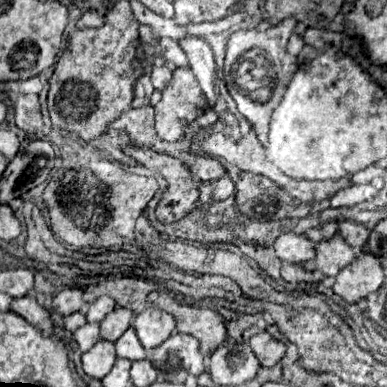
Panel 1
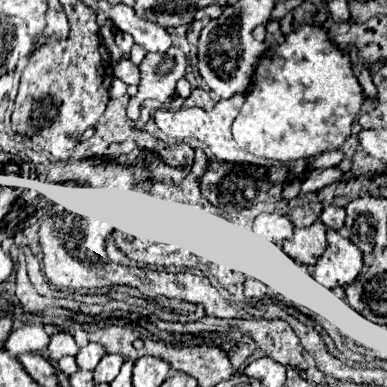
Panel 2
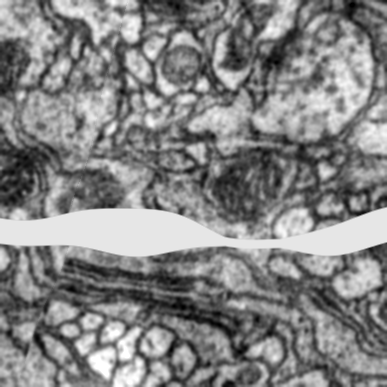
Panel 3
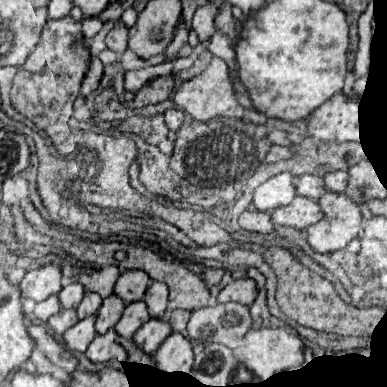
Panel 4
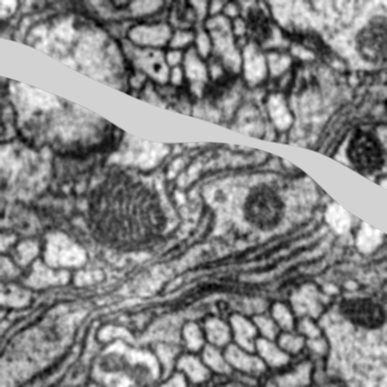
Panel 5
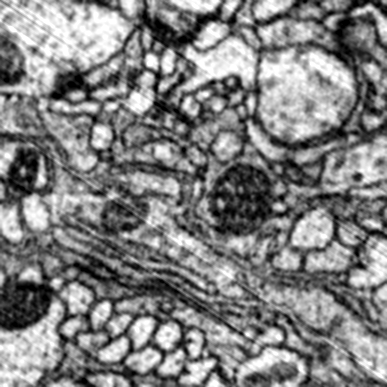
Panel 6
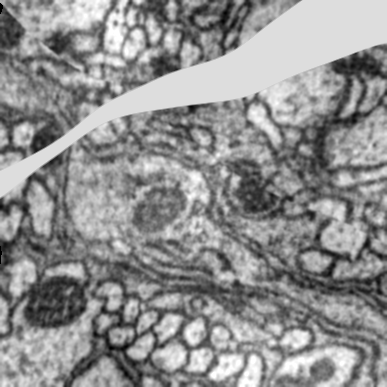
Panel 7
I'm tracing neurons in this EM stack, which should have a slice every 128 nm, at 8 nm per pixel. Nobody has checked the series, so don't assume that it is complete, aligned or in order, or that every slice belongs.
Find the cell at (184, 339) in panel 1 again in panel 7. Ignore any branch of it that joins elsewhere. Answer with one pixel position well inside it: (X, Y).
(218, 338)

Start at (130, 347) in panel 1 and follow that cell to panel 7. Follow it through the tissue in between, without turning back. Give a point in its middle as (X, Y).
(168, 328)

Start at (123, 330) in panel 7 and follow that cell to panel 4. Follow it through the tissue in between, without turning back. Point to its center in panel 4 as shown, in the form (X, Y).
(61, 323)

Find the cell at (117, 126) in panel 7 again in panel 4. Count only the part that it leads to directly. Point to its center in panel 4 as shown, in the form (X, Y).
(91, 82)

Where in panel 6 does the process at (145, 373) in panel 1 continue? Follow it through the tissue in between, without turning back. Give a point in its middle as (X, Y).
(173, 364)

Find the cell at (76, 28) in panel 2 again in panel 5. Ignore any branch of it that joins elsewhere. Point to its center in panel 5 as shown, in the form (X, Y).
(315, 93)

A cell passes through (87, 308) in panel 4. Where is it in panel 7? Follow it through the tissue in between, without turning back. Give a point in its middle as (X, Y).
(147, 319)

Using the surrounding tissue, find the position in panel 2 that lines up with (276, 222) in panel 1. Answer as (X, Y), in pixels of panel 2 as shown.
(249, 213)

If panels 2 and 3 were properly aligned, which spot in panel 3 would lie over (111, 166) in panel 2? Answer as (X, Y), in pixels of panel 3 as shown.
(119, 171)

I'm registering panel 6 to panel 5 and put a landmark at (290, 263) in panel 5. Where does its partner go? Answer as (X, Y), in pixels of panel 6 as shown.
(86, 268)

